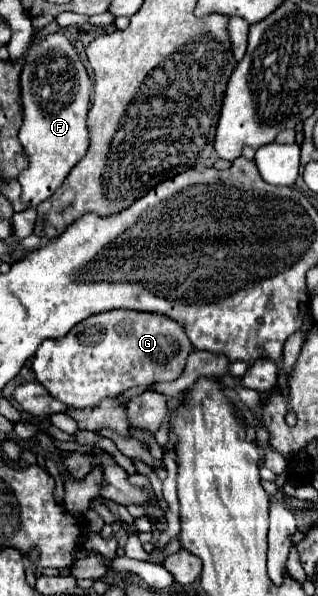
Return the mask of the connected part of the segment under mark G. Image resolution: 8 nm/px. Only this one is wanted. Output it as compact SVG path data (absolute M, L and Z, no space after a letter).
M118 309L80 321L62 339L42 341L32 359L32 369L58 401L82 409L98 405L106 397L116 397L130 387L178 379L190 351L192 343L176 321L156 313Z

